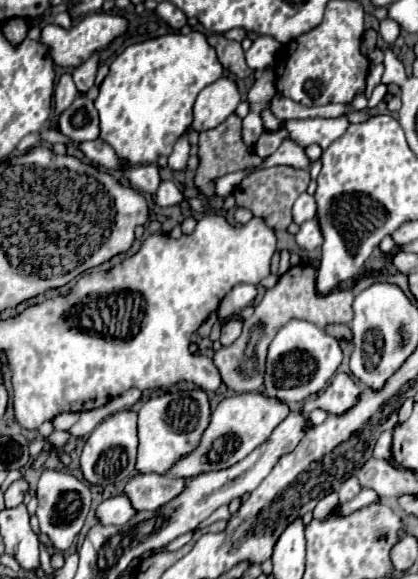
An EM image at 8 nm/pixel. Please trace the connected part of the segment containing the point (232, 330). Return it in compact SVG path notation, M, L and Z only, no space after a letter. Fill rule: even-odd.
M229 318L223 322L223 326L221 326L221 344L223 346L227 346L239 338L241 324L243 324L241 318Z

